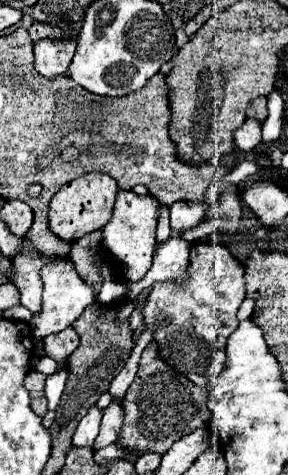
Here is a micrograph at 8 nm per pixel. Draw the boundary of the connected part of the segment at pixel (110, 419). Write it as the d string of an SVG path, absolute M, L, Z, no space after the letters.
M112 399L112 403L104 409L100 433L98 433L96 443L92 445L92 449L102 449L102 447L106 447L110 443L116 443L116 439L120 435L120 429L122 429L122 419L124 419L122 401L120 399Z

